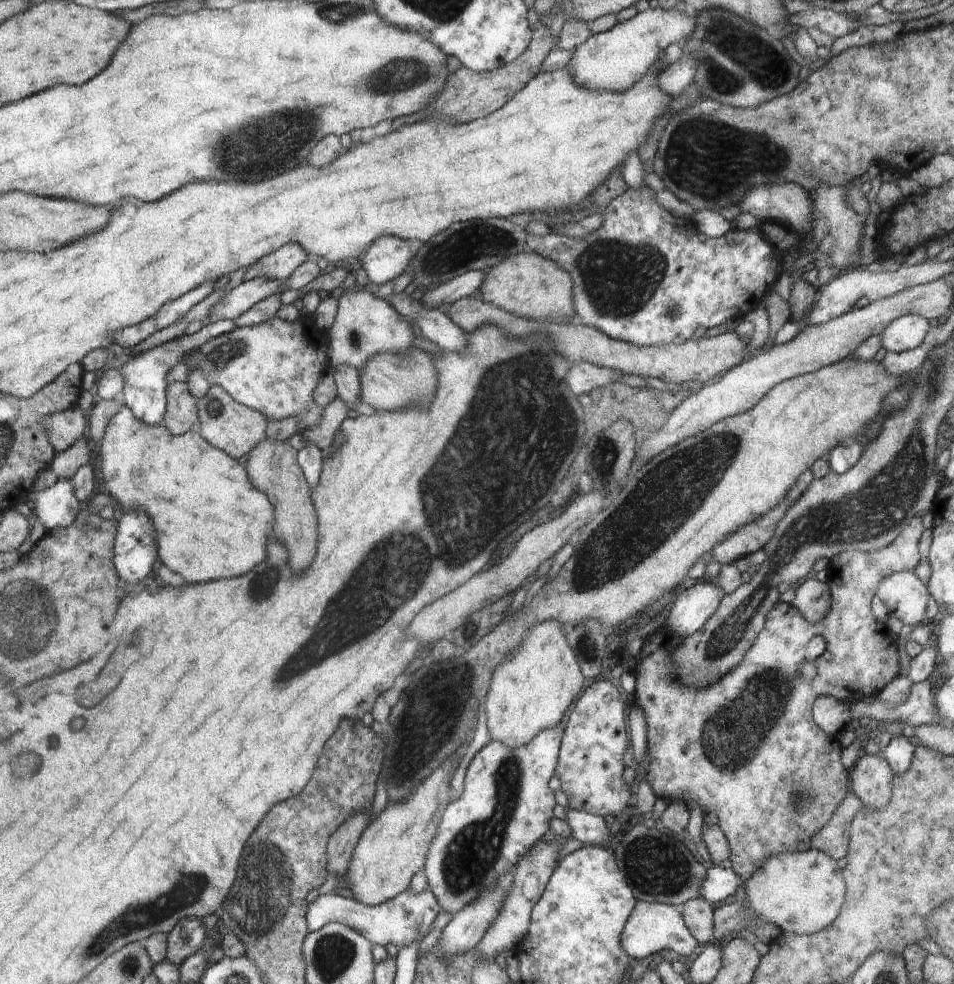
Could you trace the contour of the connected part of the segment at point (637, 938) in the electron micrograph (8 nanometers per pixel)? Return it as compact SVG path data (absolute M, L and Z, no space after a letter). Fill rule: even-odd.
M638 901L637 908L633 910L621 934L621 947L634 960L646 958L650 954L654 955L660 950L669 948L678 958L690 961L696 958L701 945L690 934L689 927L686 926L685 918L682 916L682 910L676 910L673 905L664 903Z

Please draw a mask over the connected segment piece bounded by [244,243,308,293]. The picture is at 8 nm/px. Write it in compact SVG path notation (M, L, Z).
M290 243L281 246L280 249L273 253L259 258L249 267L244 276L244 280L264 277L266 279L276 279L278 282L279 293L286 290L283 282L294 272L300 265L306 262L306 249L298 243Z

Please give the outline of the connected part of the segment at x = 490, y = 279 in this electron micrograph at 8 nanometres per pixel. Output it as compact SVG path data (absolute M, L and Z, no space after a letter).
M532 250L518 251L503 258L486 270L486 276L477 293L487 303L529 320L563 321L565 316L576 316L572 276L557 262Z

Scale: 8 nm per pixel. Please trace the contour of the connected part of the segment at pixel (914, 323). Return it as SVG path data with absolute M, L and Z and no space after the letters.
M904 315L893 320L882 332L882 346L886 351L903 353L919 347L930 330L923 316Z

